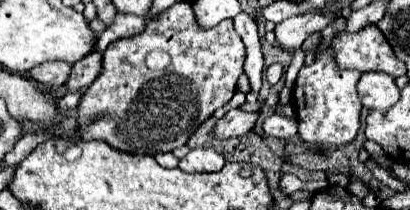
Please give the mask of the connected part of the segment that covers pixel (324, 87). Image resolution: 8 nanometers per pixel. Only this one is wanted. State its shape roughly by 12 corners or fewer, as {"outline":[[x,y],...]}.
{"outline":[[330,48],[298,72],[292,104],[308,144],[338,146],[360,128],[358,70]]}

